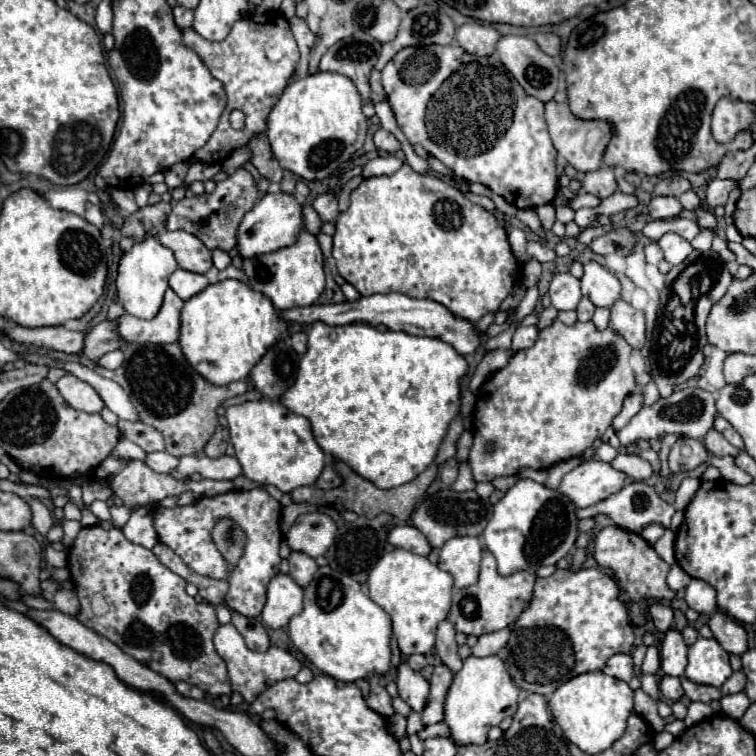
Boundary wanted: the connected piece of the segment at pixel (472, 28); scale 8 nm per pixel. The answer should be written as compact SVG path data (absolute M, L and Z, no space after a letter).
M466 23L458 27L456 41L460 47L464 47L472 55L492 55L496 51L500 33L488 25L482 23Z

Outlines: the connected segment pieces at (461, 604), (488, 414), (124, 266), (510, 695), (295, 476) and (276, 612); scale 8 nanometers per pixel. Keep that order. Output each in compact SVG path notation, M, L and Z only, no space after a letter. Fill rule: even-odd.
M482 551L482 565L480 565L480 579L464 589L454 589L452 607L450 607L450 621L456 625L456 631L466 635L484 635L492 631L500 631L514 623L518 615L528 607L532 599L532 589L536 583L536 573L532 571L516 571L514 575L498 575L496 559L490 551Z
M556 319L552 325L540 329L538 341L530 349L514 353L510 363L496 371L478 393L472 429L474 445L468 457L474 479L492 481L496 475L512 475L520 467L548 469L564 459L582 455L582 451L612 425L614 415L622 411L622 399L636 387L634 371L630 367L632 353L634 349L622 335L618 335L618 331L612 327L600 331L592 321L564 325ZM488 441L496 447L492 455L486 453Z
M146 237L142 243L136 243L128 253L124 253L118 267L116 289L126 313L140 319L154 319L162 307L162 299L168 289L168 277L176 269L178 261L174 259L174 253L154 237Z
M498 655L464 659L464 667L454 675L454 681L448 689L444 701L444 723L450 729L450 739L456 745L482 745L488 741L488 731L492 725L508 715L514 715L518 709L518 687L506 671L504 661Z
M258 399L230 405L226 409L230 443L236 449L236 459L242 465L244 477L260 483L274 485L282 493L290 493L302 485L314 485L316 477L324 469L324 451L318 447L310 421L292 413L278 401Z
M278 573L268 583L268 601L260 615L264 625L272 629L286 627L288 621L302 611L302 595L302 587L298 587L290 575Z

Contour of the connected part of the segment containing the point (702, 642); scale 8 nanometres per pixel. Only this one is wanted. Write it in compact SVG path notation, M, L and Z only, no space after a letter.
M698 637L698 641L688 649L688 665L684 675L694 683L722 687L722 683L732 675L728 653L716 639Z

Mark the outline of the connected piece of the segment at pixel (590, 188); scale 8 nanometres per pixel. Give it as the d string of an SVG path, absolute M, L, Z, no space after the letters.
M602 167L600 171L586 173L586 177L582 181L582 187L584 187L586 193L596 195L598 199L610 197L618 189L618 183L616 183L616 177L614 177L614 169Z

